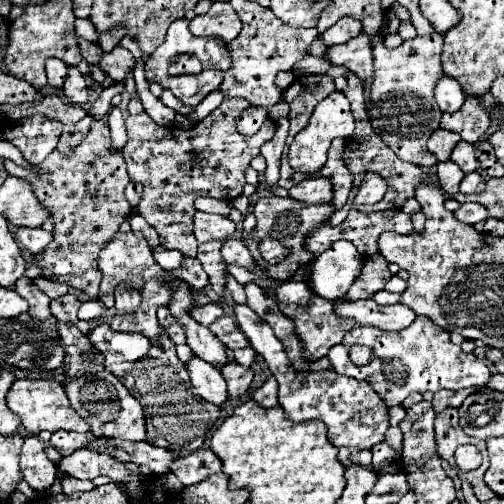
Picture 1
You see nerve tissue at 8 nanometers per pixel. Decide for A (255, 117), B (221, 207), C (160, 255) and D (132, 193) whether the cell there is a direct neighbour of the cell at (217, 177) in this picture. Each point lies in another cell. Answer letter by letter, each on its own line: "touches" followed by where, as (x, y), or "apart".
A: touches (245, 134)
B: touches (208, 196)
C: touches (172, 250)
D: touches (142, 191)

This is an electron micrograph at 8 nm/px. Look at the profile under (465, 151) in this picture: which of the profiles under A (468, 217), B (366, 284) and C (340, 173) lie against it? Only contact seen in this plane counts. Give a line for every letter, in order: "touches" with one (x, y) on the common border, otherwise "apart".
A: apart
B: apart
C: apart

